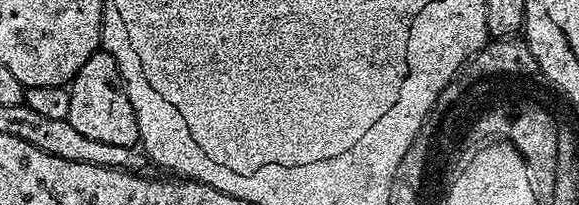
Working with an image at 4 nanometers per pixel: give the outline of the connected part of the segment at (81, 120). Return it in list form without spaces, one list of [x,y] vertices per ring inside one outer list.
[[[106,51],[94,53],[85,63],[85,67],[77,71],[69,88],[71,98],[66,121],[76,131],[81,131],[85,139],[97,139],[97,143],[113,143],[113,147],[126,149],[140,144],[137,115],[133,111],[133,103],[129,103],[129,95],[122,77],[119,76],[113,54]]]

